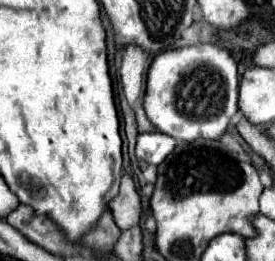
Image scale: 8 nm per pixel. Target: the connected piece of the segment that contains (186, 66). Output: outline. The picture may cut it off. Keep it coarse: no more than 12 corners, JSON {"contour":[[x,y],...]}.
{"contour":[[217,44],[151,60],[143,110],[163,134],[217,140],[239,74]]}

